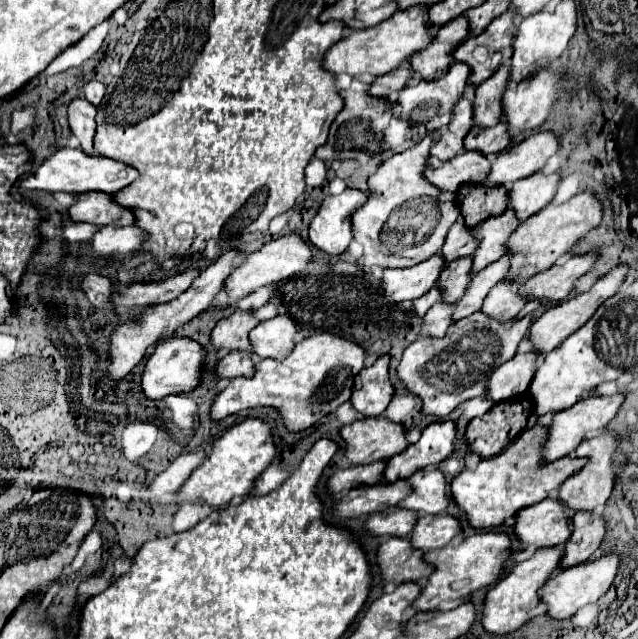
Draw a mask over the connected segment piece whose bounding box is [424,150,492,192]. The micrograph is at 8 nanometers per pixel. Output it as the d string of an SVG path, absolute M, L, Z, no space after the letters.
M466 150L438 168L426 168L424 176L440 190L458 192L464 182L484 182L486 174L490 174L490 166L488 156L478 154L478 150Z

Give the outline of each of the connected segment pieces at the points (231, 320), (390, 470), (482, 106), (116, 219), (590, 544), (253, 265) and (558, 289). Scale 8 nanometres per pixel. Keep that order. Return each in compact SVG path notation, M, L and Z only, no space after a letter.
M234 310L228 318L216 322L212 330L212 344L228 350L248 350L250 330L258 324L254 310Z
M434 422L422 430L422 436L416 444L408 446L402 454L396 454L388 460L384 480L396 482L410 478L414 470L420 470L422 466L438 464L452 456L456 448L456 422Z
M500 66L486 82L476 86L474 124L496 126L502 118L502 94L510 82L510 68Z
M102 192L90 194L76 194L76 204L70 208L70 218L74 222L88 222L88 224L120 224L130 226L134 224L134 212L118 206L112 196Z
M600 512L594 514L574 514L572 516L572 536L564 546L562 566L576 566L586 562L600 546L606 536L606 518Z
M290 232L286 236L272 238L260 250L250 254L248 260L230 274L230 278L226 280L226 290L228 290L228 302L226 304L236 304L238 300L246 298L250 292L254 292L262 286L292 278L292 274L306 270L306 264L310 264L310 256L312 256L312 246L298 232Z
M590 250L582 256L566 256L558 260L548 270L536 274L522 284L522 294L530 298L542 298L552 302L562 302L574 290L574 284L594 266L598 260L598 250Z

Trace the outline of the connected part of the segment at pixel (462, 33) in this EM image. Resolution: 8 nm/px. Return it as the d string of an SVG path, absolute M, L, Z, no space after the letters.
M458 16L456 20L440 26L434 42L428 48L424 48L422 52L418 52L410 58L412 68L424 80L442 78L442 74L446 74L446 70L454 62L454 50L468 36L470 36L470 26L468 26L466 16Z

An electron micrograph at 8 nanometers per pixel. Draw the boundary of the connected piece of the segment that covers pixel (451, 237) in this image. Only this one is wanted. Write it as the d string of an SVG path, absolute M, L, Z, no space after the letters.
M458 218L458 222L454 222L454 226L446 236L442 256L446 258L446 262L452 262L472 252L474 252L474 230L466 230L466 226L462 226L462 218Z

